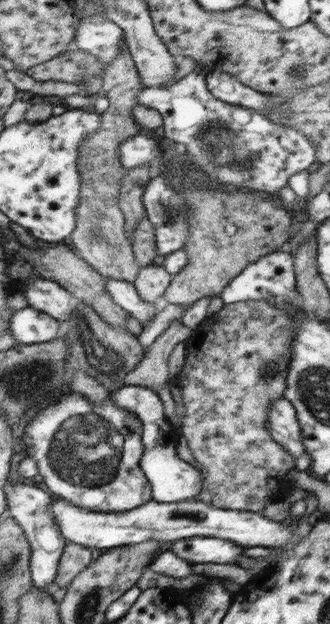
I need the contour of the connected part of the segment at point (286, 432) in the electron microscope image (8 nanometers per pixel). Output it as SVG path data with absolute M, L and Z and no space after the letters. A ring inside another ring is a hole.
M284 397L272 401L268 411L266 430L271 437L282 444L297 460L297 470L305 471L311 469L311 458L305 449L298 418L294 406Z

